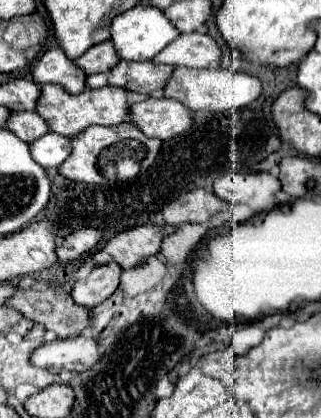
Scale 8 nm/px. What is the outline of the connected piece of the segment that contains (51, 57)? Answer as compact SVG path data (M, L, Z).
M61 47L45 51L33 63L31 75L41 85L45 83L63 85L71 95L85 91L85 79L87 79L85 71L81 71L73 61L69 61L69 57L61 51Z

